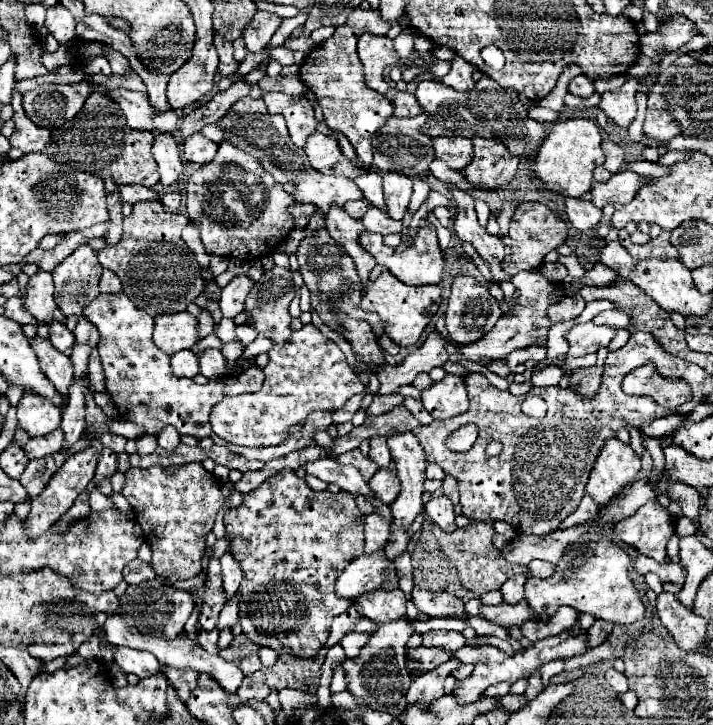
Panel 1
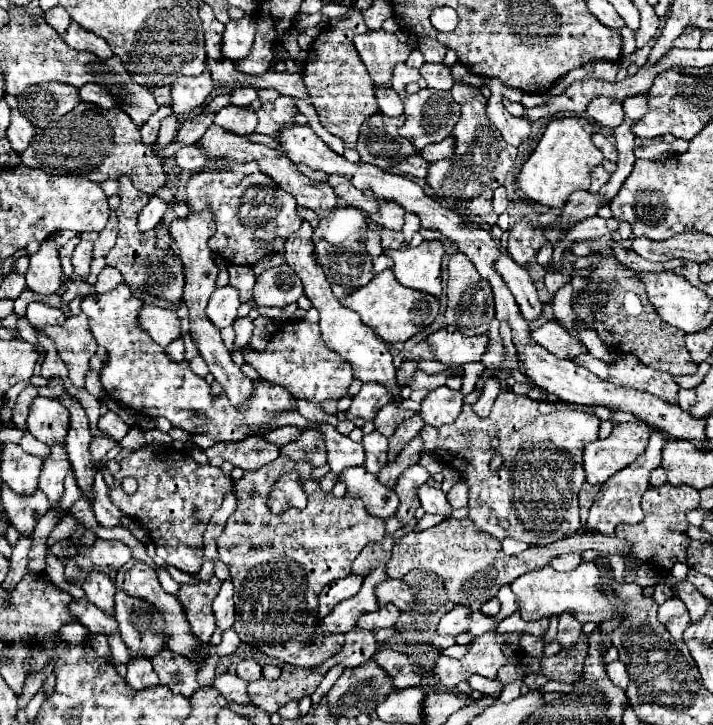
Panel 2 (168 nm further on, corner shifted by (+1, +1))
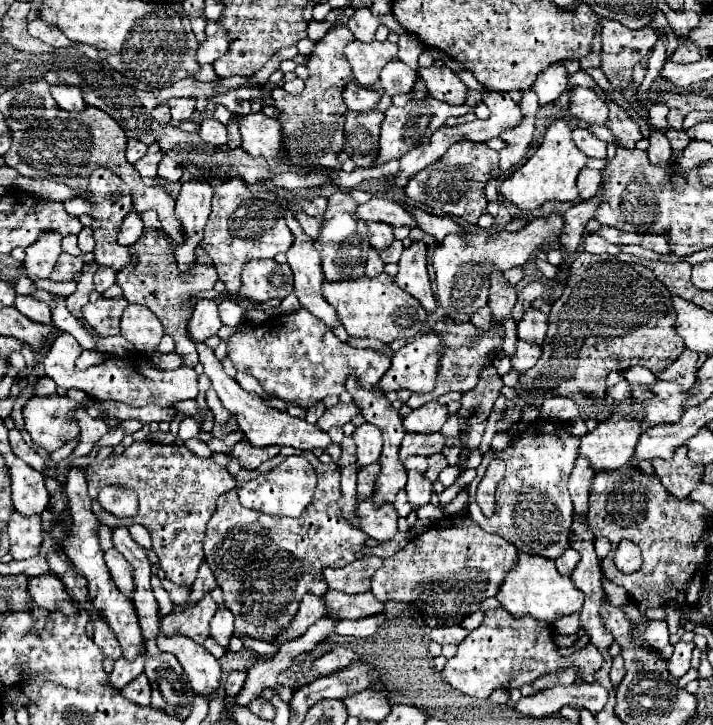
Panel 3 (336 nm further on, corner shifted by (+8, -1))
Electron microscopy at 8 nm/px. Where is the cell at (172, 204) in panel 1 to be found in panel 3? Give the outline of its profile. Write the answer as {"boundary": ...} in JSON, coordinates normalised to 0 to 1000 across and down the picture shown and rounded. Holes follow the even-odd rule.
{"boundary":[[[184,292],[175,298],[175,303],[170,309],[170,320],[167,320],[164,334],[167,337],[189,337],[198,323],[201,323],[201,303],[192,292]]]}

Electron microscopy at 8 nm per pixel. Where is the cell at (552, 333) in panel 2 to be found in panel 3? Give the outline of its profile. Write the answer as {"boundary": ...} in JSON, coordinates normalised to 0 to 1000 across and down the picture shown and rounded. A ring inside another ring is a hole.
{"boundary":[[[736,469],[725,472],[725,488],[719,491],[719,510],[736,513],[748,508],[759,494],[759,474],[736,474]]]}

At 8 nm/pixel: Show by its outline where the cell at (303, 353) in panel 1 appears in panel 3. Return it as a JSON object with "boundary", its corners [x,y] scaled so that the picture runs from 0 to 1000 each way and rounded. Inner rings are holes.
{"boundary":[[[428,425],[380,436],[360,450],[341,450],[341,458],[332,458],[318,469],[318,491],[327,497],[327,505],[358,519],[372,541],[414,554],[422,563],[436,563],[456,546],[475,546],[484,538],[484,521],[489,516],[504,519],[506,532],[520,538],[548,505],[548,497],[526,483],[495,480],[487,472],[478,472]]]}

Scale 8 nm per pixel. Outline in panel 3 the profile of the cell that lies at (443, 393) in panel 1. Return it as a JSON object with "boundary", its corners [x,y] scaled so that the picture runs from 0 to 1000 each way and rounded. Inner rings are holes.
{"boundary":[[[613,552],[593,557],[565,577],[565,588],[571,596],[616,596],[627,579],[627,560]]]}

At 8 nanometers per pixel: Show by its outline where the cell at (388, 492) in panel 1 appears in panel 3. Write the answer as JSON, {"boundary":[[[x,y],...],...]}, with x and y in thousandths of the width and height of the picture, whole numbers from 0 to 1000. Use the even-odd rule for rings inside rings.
{"boundary":[[[619,596],[610,599],[571,599],[560,618],[560,634],[571,634],[579,626],[604,629],[619,623],[624,615],[624,601]]]}

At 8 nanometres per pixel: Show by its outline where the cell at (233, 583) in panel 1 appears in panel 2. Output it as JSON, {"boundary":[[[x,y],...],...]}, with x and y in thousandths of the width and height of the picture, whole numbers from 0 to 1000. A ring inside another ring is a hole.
{"boundary":[[[317,800],[309,811],[309,819],[303,822],[303,830],[297,833],[297,841],[300,841],[300,850],[303,850],[303,863],[314,872],[320,866],[325,866],[328,861],[328,828],[325,828],[325,803]]]}

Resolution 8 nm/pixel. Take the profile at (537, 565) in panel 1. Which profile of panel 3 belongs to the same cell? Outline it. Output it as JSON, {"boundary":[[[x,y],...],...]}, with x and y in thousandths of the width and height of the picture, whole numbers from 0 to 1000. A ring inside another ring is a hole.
{"boundary":[[[795,756],[781,772],[778,772],[778,778],[781,778],[781,786],[784,786],[784,792],[790,792],[790,794],[798,794],[801,792],[801,786],[809,781],[809,775],[812,775],[812,761],[809,759],[804,759],[804,756]]]}

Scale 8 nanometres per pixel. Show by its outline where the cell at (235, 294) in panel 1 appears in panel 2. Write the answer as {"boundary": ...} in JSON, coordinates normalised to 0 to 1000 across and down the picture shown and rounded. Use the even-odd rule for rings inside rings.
{"boundary":[[[325,394],[303,397],[300,406],[295,408],[292,422],[289,422],[289,439],[303,452],[325,450],[325,444],[331,441],[334,422],[337,422],[337,414],[334,414],[334,400],[331,397],[325,397]]]}

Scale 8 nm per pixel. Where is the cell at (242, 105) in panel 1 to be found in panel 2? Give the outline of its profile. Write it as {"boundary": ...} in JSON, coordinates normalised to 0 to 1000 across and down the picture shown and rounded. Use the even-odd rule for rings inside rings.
{"boundary":[[[314,146],[309,154],[300,157],[300,171],[311,174],[314,179],[334,185],[334,188],[348,188],[359,177],[359,154],[337,146]]]}

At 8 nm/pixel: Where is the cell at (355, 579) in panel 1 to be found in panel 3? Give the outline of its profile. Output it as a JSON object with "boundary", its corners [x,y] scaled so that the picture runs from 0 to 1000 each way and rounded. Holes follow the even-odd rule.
{"boundary":[[[428,819],[428,825],[422,828],[419,833],[419,844],[414,850],[414,855],[405,861],[405,866],[400,866],[397,872],[391,872],[386,880],[383,880],[383,888],[394,888],[400,883],[411,883],[422,874],[431,872],[431,866],[450,850],[459,847],[459,839],[456,839],[456,828],[453,822],[445,822],[445,819]]]}

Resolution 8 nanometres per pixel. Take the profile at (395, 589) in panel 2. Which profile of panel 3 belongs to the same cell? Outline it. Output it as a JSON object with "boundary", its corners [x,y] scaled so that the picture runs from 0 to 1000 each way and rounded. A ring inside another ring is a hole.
{"boundary":[[[461,814],[456,819],[456,830],[459,830],[461,847],[475,852],[475,855],[481,855],[481,852],[492,852],[492,855],[515,852],[515,850],[537,844],[537,839],[540,839],[540,830],[529,828],[520,814],[509,817],[509,819],[495,819],[495,822],[489,822],[484,817]]]}

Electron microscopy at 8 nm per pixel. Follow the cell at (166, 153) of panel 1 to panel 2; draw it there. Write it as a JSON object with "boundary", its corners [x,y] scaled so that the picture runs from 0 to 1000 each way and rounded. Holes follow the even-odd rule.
{"boundary":[[[247,157],[230,163],[230,168],[227,168],[227,174],[224,174],[224,185],[222,185],[219,201],[236,201],[236,199],[247,190],[247,185],[250,185],[250,174],[252,174],[250,168],[252,168],[252,166],[250,166]]]}

